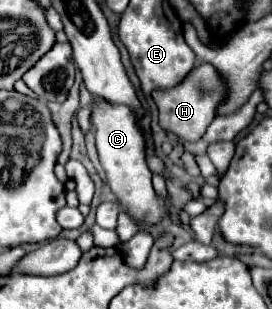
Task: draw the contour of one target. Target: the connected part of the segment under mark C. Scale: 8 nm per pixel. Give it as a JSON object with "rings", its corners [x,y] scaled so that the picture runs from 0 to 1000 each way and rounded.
{"rings":[[[386,327],[342,333],[342,372],[335,392],[349,405],[349,443],[357,443],[357,489],[371,534],[393,560],[393,592],[408,618],[430,631],[452,683],[467,683],[489,709],[511,722],[577,722],[599,696],[614,696],[607,657],[592,638],[577,638],[563,599],[555,599],[555,553],[533,528],[526,495],[526,443],[511,411],[496,405],[496,372],[460,340],[408,340]]]}

